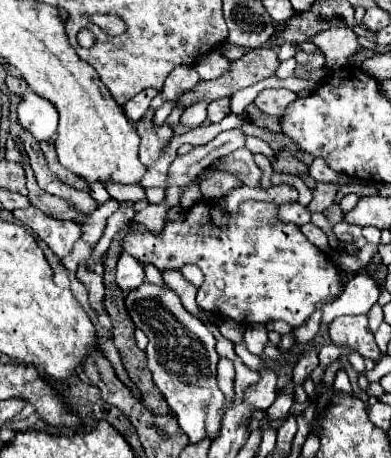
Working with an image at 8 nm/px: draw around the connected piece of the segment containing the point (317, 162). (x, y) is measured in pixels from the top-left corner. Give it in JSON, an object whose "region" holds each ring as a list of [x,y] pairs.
{"region":[[[314,159],[312,161],[312,165],[310,165],[310,175],[316,179],[316,181],[338,181],[338,173],[336,171],[332,171],[330,167],[328,167],[328,163],[324,161],[324,159]]]}

